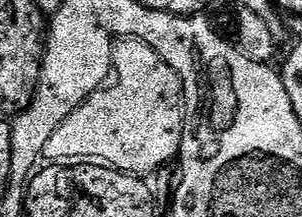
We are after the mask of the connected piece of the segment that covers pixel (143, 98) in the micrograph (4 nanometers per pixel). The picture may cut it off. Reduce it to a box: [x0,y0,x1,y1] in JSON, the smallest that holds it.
[42,38,183,177]

